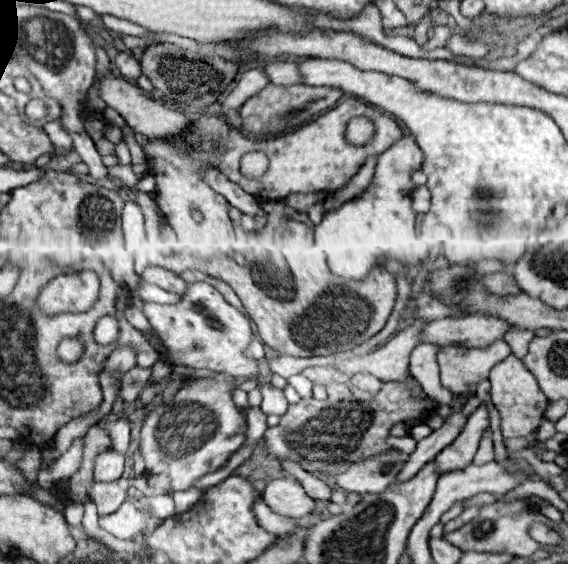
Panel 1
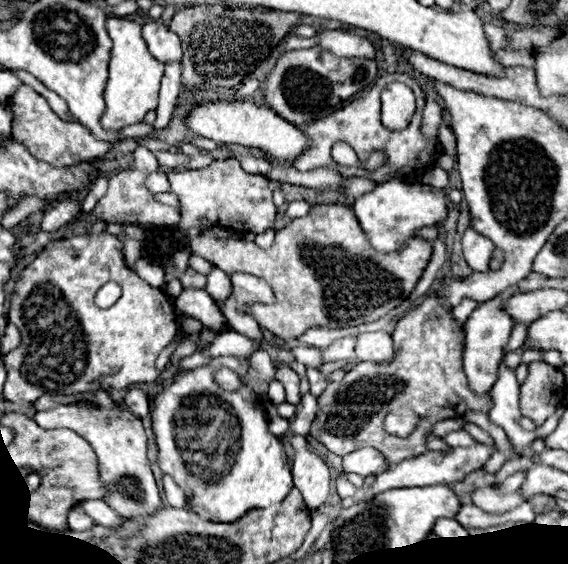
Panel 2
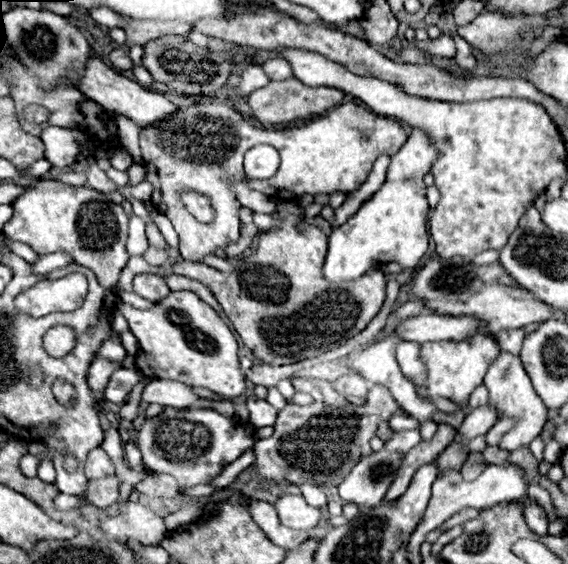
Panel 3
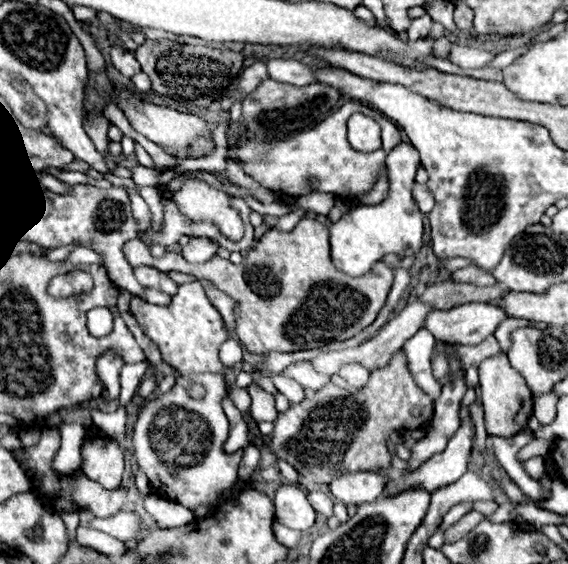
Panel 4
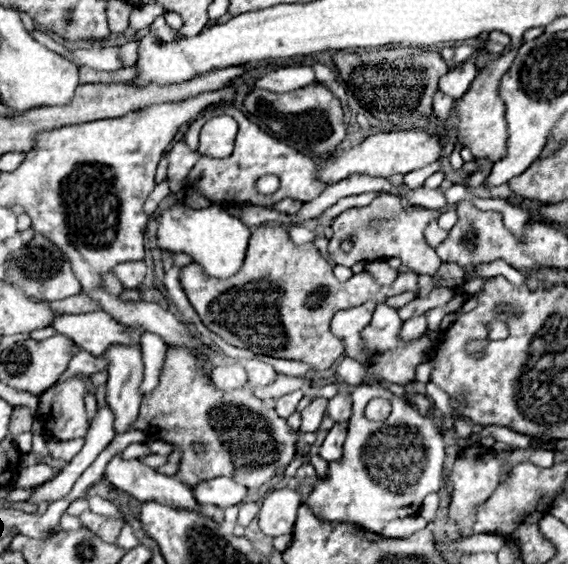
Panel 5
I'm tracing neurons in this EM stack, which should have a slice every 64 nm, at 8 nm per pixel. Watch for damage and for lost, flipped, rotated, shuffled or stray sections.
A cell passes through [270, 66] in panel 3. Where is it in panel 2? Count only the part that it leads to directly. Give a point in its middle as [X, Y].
[345, 45]

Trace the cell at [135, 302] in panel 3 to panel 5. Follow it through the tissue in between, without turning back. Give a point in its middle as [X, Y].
[410, 330]

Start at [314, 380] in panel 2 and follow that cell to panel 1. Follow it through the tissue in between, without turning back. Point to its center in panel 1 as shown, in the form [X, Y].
[305, 388]

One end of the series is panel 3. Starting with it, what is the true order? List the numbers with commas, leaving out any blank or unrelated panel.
3, 1, 4, 5, 2

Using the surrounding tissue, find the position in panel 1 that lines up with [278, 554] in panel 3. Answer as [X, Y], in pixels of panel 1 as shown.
[268, 542]

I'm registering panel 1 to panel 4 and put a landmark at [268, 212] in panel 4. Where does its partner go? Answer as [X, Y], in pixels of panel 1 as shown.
[256, 217]

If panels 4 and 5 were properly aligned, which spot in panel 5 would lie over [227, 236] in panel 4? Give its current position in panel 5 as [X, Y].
[354, 252]

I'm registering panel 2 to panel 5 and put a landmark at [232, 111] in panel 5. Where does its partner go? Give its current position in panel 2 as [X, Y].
[386, 80]

